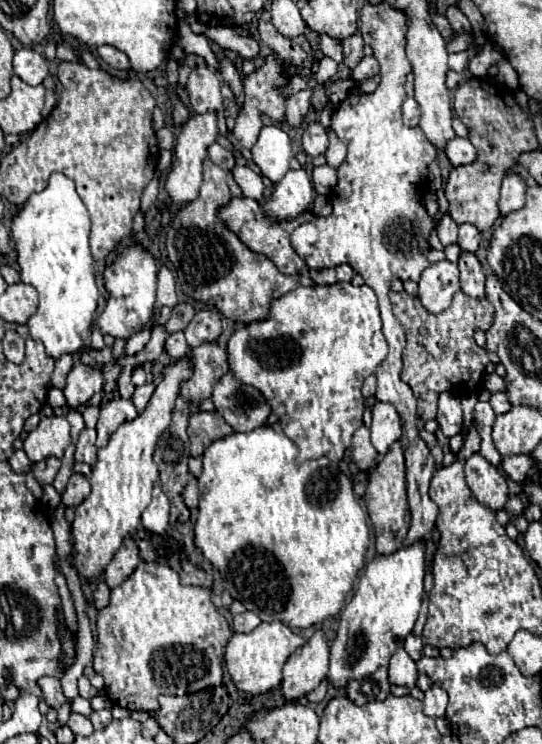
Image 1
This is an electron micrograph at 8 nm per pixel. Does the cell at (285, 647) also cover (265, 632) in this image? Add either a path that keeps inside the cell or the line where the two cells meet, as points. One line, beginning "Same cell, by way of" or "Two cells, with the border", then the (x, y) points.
Same cell, by way of (279, 636)

